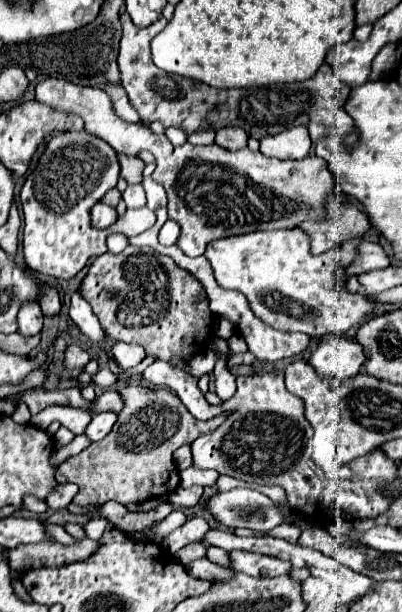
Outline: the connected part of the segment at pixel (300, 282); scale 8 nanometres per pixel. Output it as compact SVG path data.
M301 229L255 231L255 233L211 241L205 249L205 257L213 267L217 283L225 289L241 291L247 297L251 311L259 319L263 319L263 323L267 323L269 327L275 327L277 331L299 331L311 337L323 337L323 335L333 335L333 333L345 333L351 325L363 321L375 307L381 307L365 295L359 295L359 293L351 295L343 291L345 281L341 279L341 269L357 257L355 249L359 243L361 243L361 237L343 243L335 251L327 251L323 255L313 257L309 253L309 237Z

